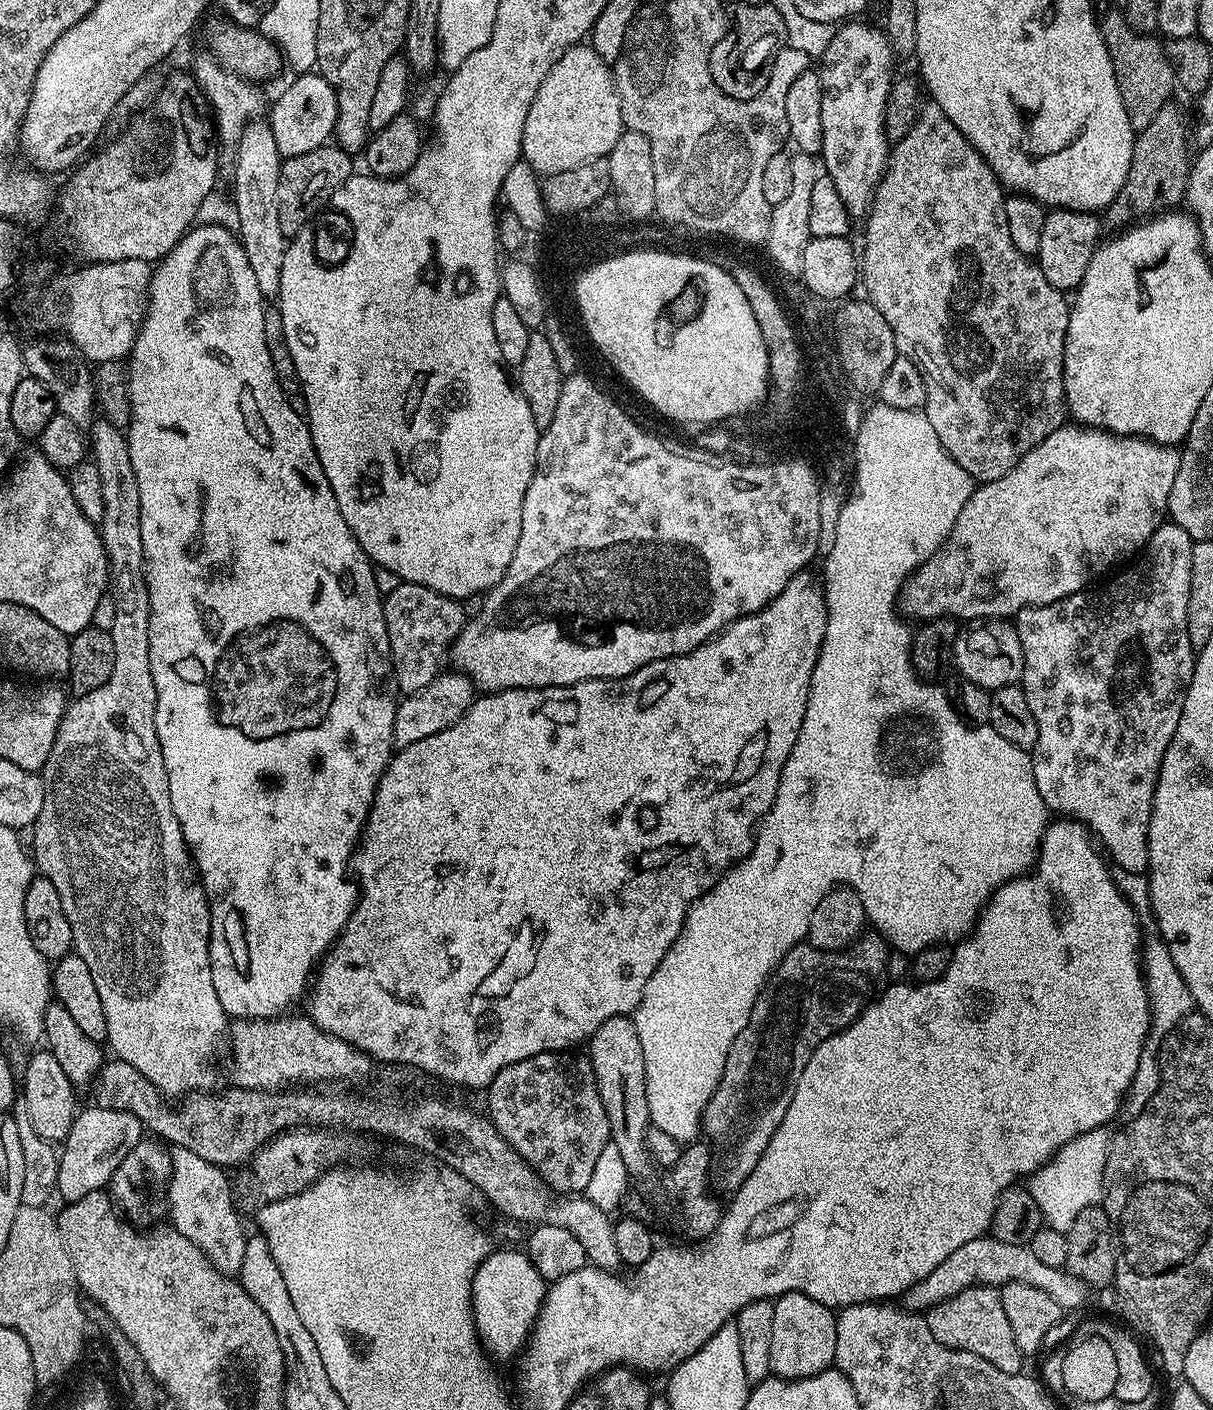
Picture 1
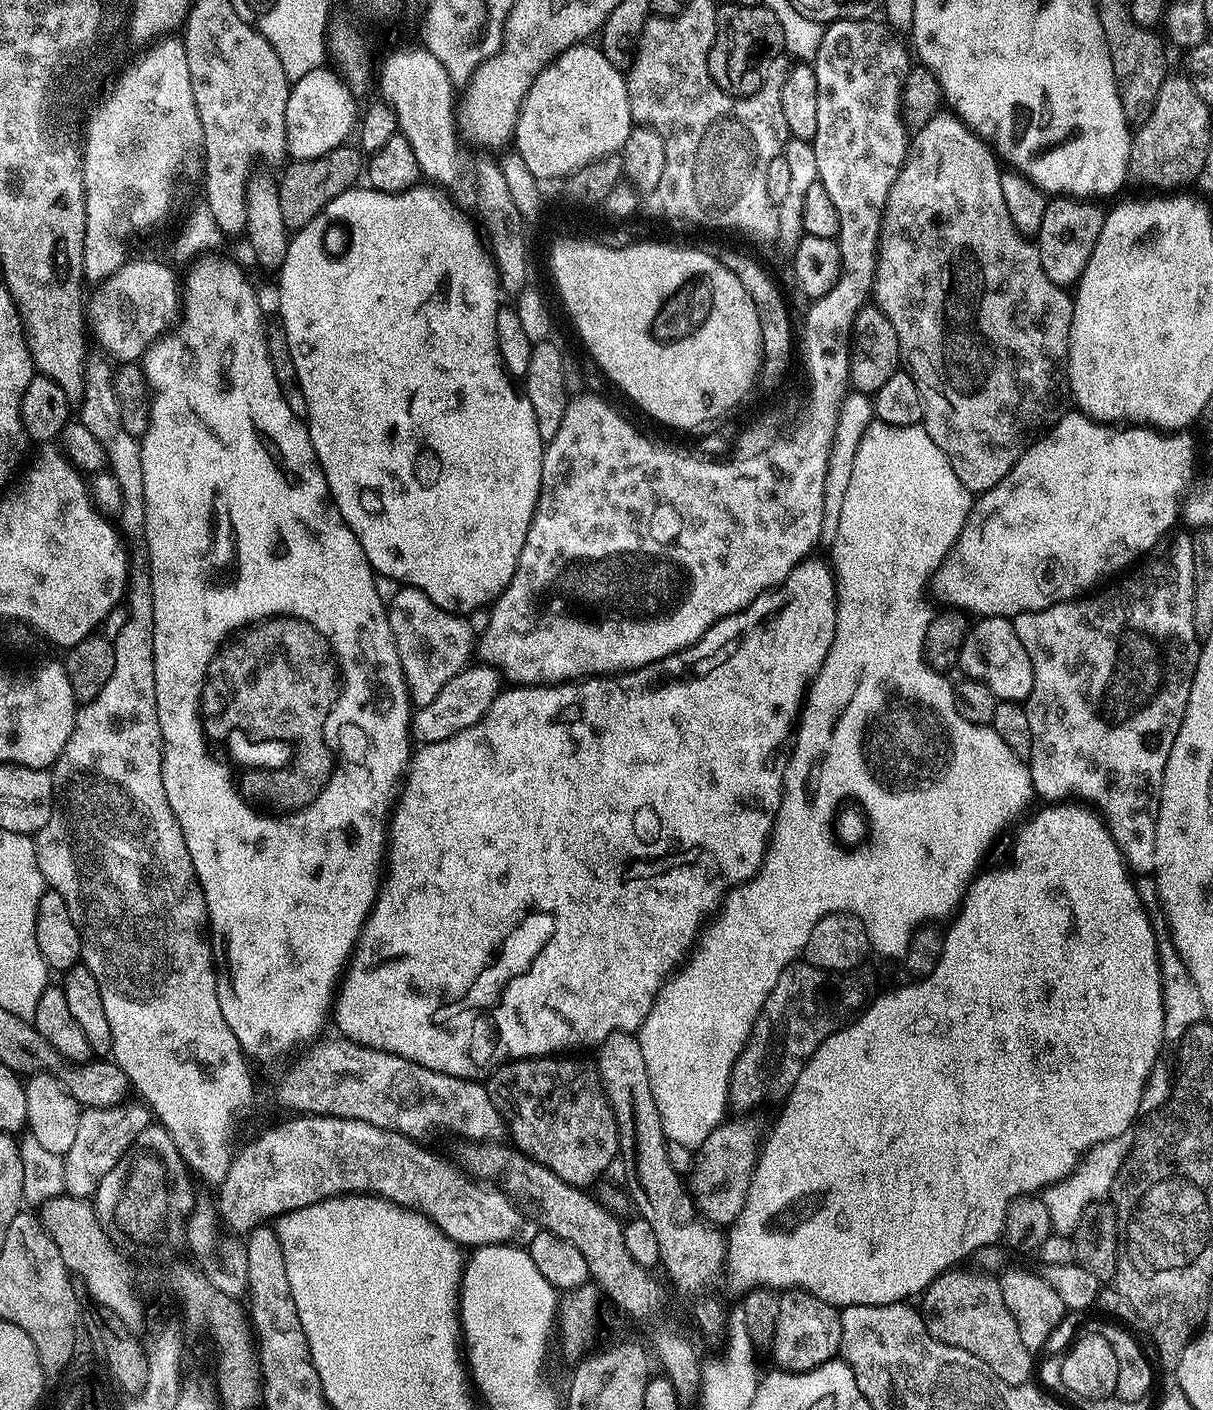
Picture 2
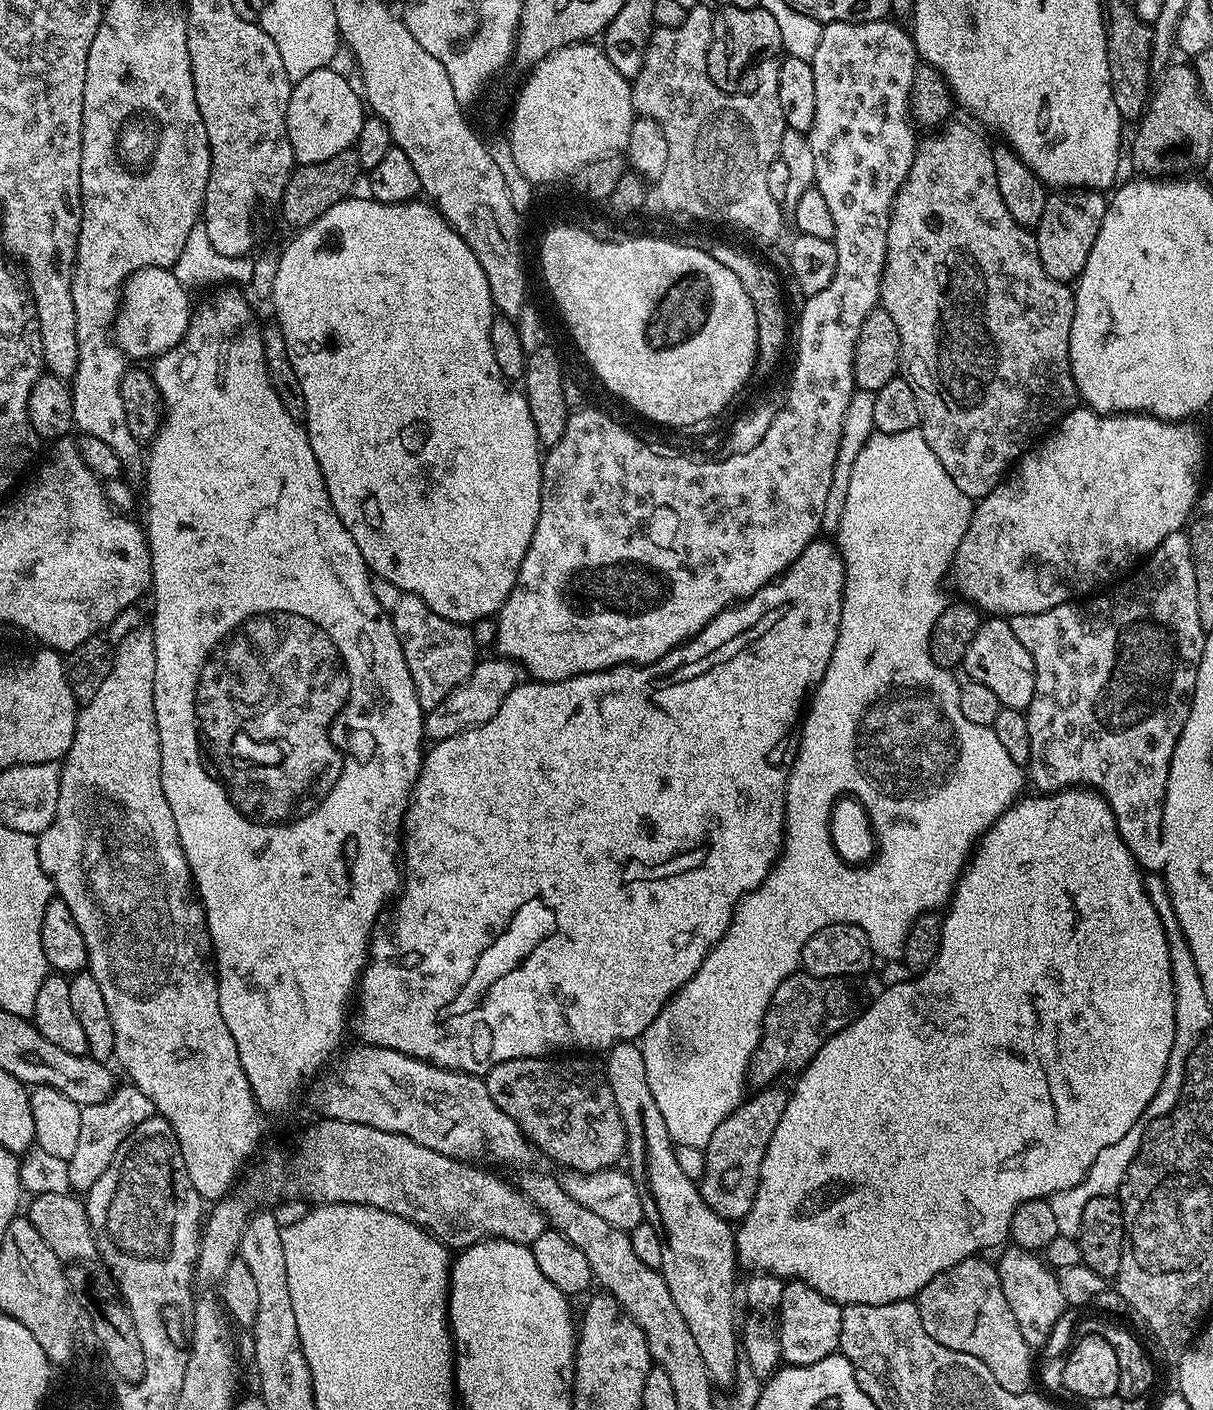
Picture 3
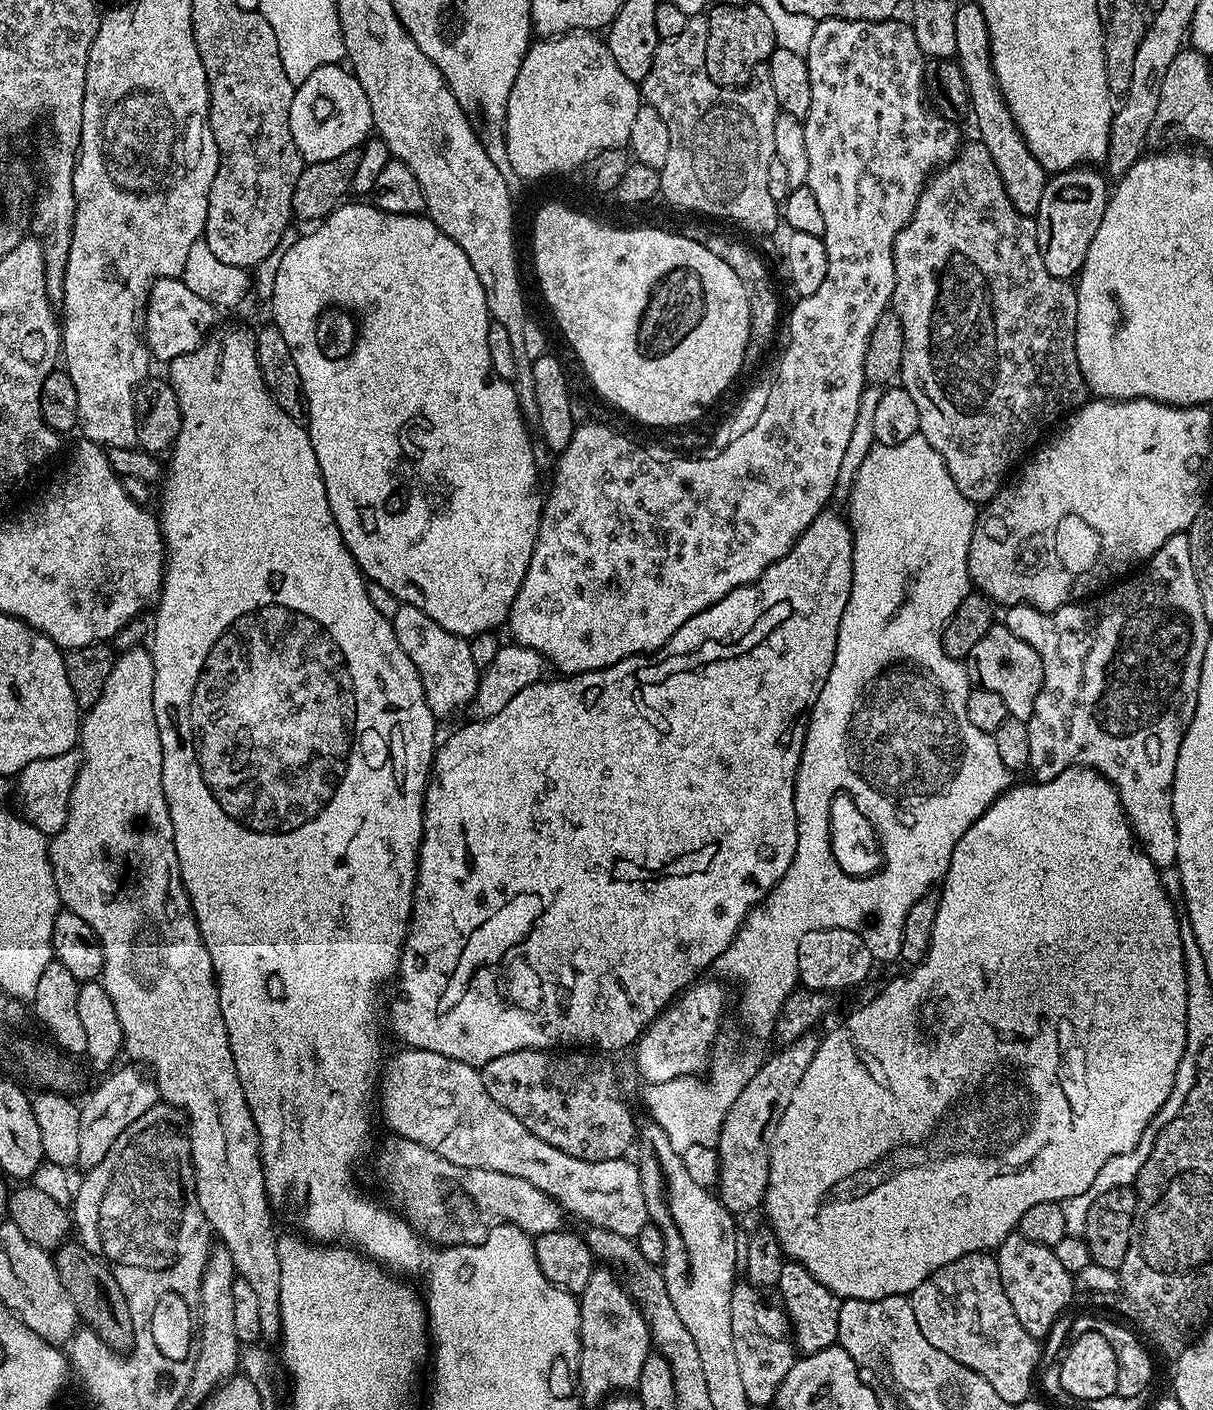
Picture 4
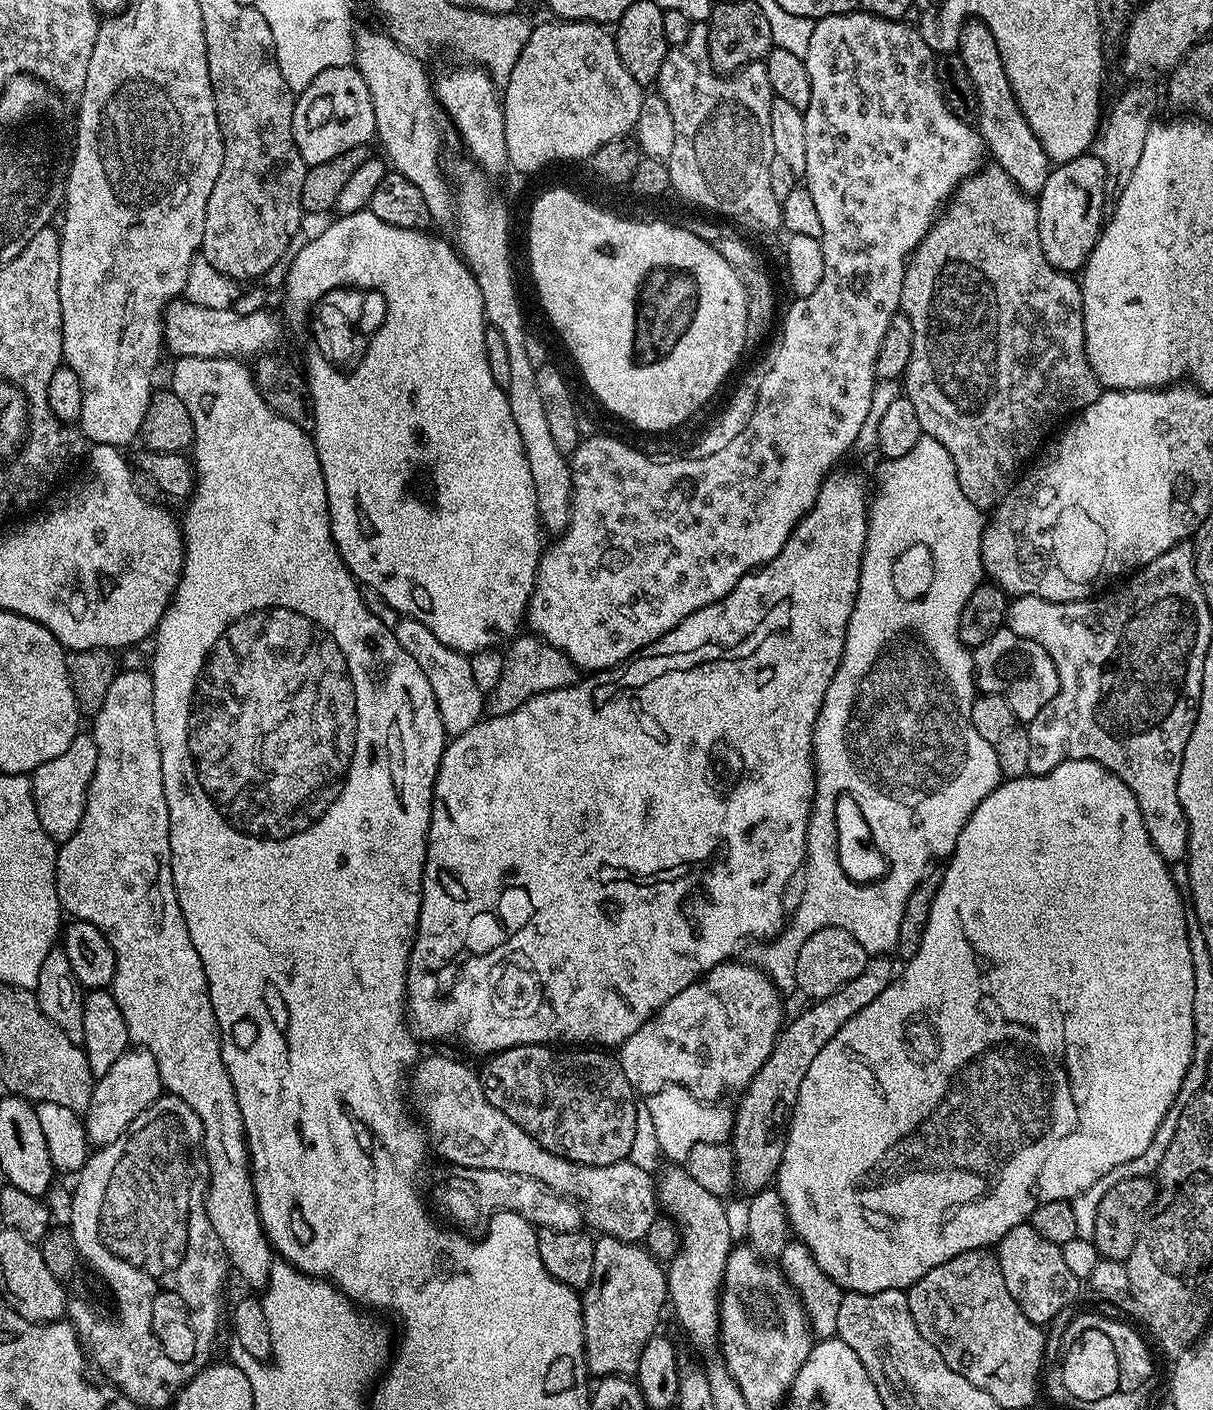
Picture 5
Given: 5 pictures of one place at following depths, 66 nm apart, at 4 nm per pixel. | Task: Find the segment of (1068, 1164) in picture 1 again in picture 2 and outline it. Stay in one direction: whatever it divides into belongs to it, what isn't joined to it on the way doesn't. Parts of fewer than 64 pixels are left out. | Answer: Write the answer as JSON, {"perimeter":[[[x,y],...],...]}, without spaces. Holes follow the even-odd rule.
{"perimeter":[[[1123,1135],[1117,1140],[1107,1140],[1105,1144],[1095,1144],[1092,1151],[1081,1159],[1069,1176],[1043,1189],[1042,1199],[1046,1202],[1046,1211],[1050,1213],[1050,1222],[1055,1235],[1075,1236],[1076,1227],[1086,1206],[1103,1201],[1111,1193],[1112,1183],[1118,1174],[1120,1163],[1128,1157],[1129,1143],[1129,1137]]]}

